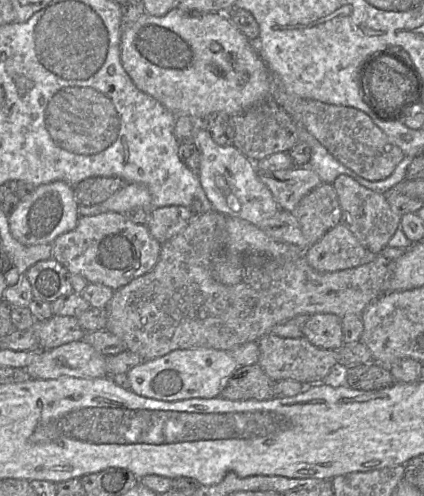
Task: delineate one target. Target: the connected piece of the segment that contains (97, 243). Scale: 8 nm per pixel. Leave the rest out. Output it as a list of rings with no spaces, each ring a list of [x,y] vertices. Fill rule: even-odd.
[[[115,212],[78,218],[75,228],[58,236],[51,245],[52,258],[70,274],[81,275],[89,283],[100,283],[114,291],[153,269],[162,247],[145,224],[134,224]]]

